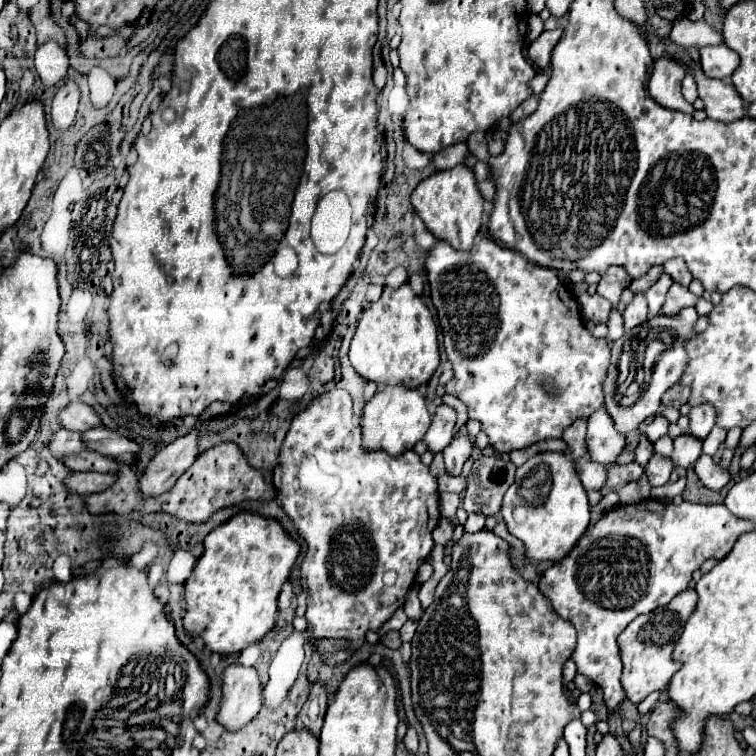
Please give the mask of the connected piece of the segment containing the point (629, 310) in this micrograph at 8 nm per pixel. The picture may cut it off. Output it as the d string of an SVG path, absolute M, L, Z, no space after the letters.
M644 293L634 295L634 299L626 305L622 317L624 317L626 331L630 331L632 327L636 327L636 325L640 325L640 323L644 323L648 319L648 303L644 299Z

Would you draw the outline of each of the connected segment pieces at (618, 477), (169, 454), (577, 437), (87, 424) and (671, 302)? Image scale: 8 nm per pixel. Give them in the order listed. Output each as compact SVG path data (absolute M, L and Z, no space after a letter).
M636 461L628 463L628 465L612 465L608 469L608 483L606 483L606 489L616 489L616 487L622 487L630 481L636 481L640 479L644 473L642 465L638 465Z
M192 429L188 435L178 437L176 441L160 449L148 463L146 473L140 477L140 489L144 491L144 495L160 495L168 491L168 487L176 483L182 471L188 469L198 457L198 443L200 431Z
M576 419L576 423L572 423L564 431L562 439L570 447L570 453L572 453L574 459L588 457L588 447L586 447L586 421L584 419Z
M72 401L66 405L66 409L60 411L60 423L64 429L86 433L94 427L102 427L100 415L82 401Z
M674 283L666 295L666 303L662 307L664 315L676 315L682 307L694 307L698 297L688 289L680 287L680 283Z

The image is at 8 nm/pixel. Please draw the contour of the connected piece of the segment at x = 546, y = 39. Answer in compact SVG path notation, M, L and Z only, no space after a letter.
M556 27L552 31L544 31L536 41L530 43L528 47L528 59L540 67L540 69L546 69L550 65L550 55L552 55L552 49L554 45L558 43L558 39L562 37L564 29L562 27Z

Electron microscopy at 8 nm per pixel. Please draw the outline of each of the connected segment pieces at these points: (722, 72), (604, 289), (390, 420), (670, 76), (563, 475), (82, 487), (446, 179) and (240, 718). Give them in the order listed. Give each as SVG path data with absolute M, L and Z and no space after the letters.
M724 43L700 49L700 65L704 75L710 79L730 79L738 63L738 53L728 49Z
M608 267L608 271L602 275L600 283L598 283L598 293L602 297L606 297L612 305L618 305L620 293L630 285L632 279L628 279L628 271L624 271L624 267Z
M384 385L366 405L362 415L362 433L366 449L384 449L390 455L408 451L420 441L430 427L430 413L426 407L426 397L418 387L404 385Z
M658 57L654 61L654 69L650 73L648 91L652 99L668 109L676 109L682 113L694 113L694 107L684 101L680 93L682 79L686 75L686 65L672 57Z
M538 453L516 469L516 481L502 501L502 517L512 535L526 547L526 563L558 561L584 535L590 521L588 493L582 487L574 461L566 453Z
M72 473L66 481L70 491L76 493L98 493L98 491L106 491L110 485L114 485L116 475L108 475L108 473Z
M456 165L452 169L432 173L424 181L420 181L418 187L414 189L412 205L416 213L422 217L426 229L434 233L438 239L448 241L454 249L472 247L474 237L480 229L480 215L482 215L482 205L484 205L484 197L478 189L472 167Z
M232 663L224 669L222 705L216 715L228 731L244 727L262 707L262 683L254 667Z

